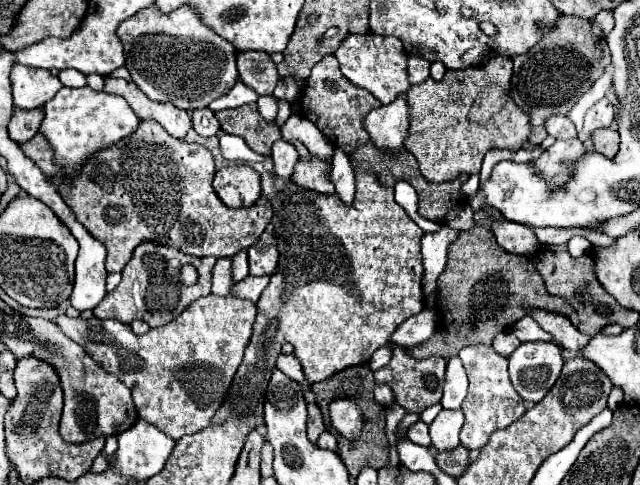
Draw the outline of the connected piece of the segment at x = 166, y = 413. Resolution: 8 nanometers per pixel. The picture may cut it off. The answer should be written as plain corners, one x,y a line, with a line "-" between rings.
206,295
190,303
172,323
164,327
150,329
144,335
136,335
130,325
124,325
116,319
70,319
68,315
60,313
54,323
78,345
84,347
84,351
108,373
116,375
130,391
136,405
138,415
166,433
172,439
180,439
186,433
196,433
204,427
208,427
212,415
224,401
224,395
232,383
232,377
242,361
244,347
250,341
252,335
252,323
256,319
256,305
246,299
238,299
232,295
216,297

